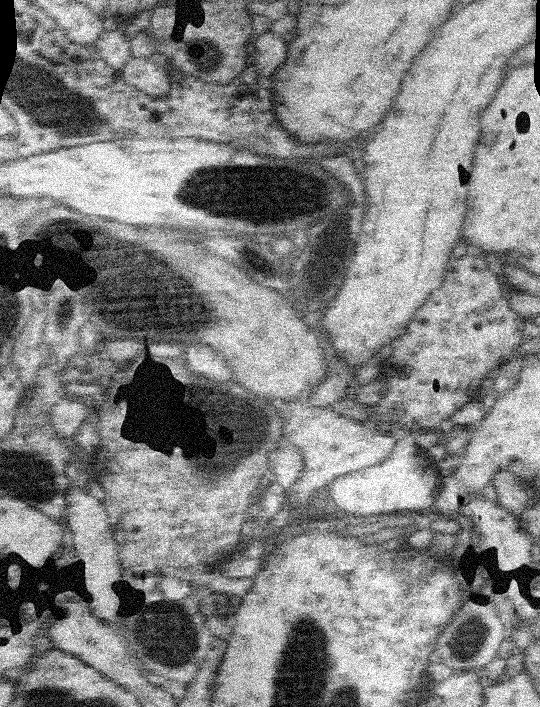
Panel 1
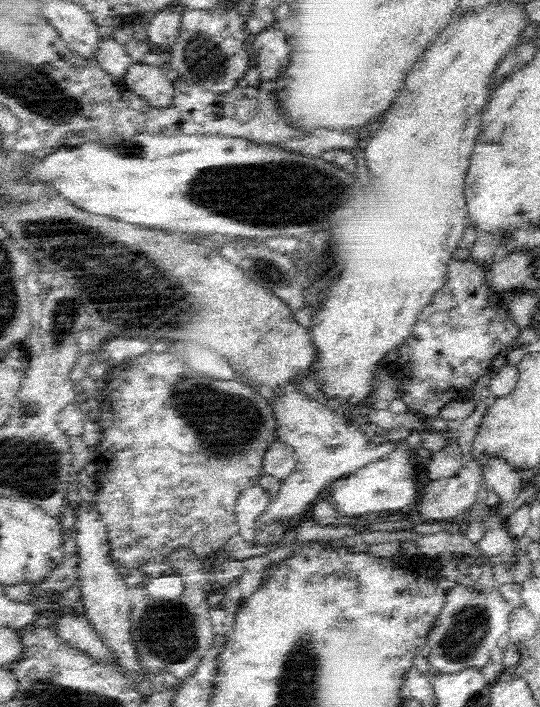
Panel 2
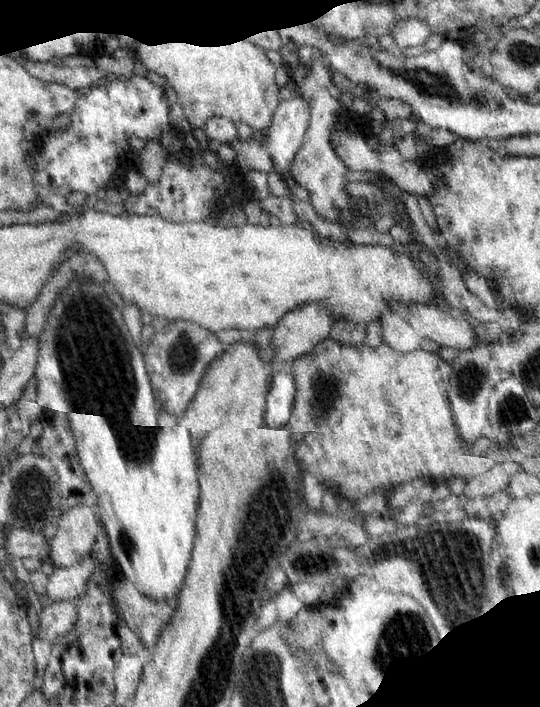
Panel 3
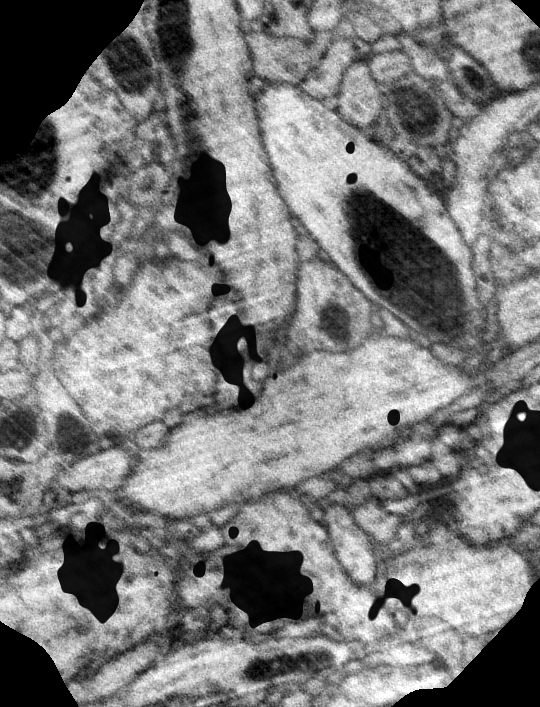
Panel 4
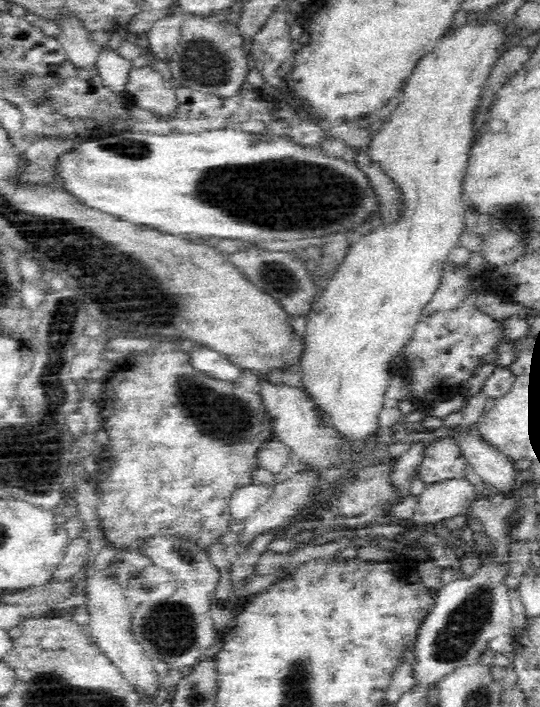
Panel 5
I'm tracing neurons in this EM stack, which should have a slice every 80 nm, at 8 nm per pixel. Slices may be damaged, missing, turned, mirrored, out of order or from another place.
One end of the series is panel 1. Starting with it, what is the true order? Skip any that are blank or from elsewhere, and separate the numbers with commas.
1, 2, 5, 3, 4

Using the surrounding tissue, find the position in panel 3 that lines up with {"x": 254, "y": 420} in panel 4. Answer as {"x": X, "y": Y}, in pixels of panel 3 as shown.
{"x": 302, "y": 303}

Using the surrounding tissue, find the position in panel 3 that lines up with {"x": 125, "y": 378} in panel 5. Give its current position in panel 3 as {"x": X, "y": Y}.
{"x": 350, "y": 487}

